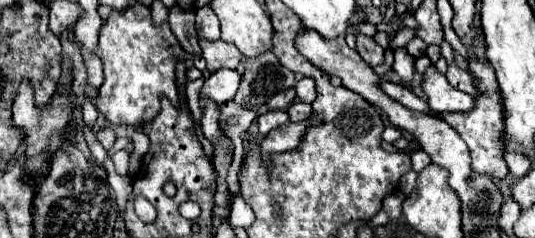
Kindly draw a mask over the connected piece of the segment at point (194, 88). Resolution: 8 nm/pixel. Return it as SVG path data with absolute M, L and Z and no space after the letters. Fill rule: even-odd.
M199 78L194 81L188 82L186 85L186 98L189 109L192 113L193 120L201 125L201 116L202 110L199 104L199 94L201 92L201 88L203 87L205 79Z

